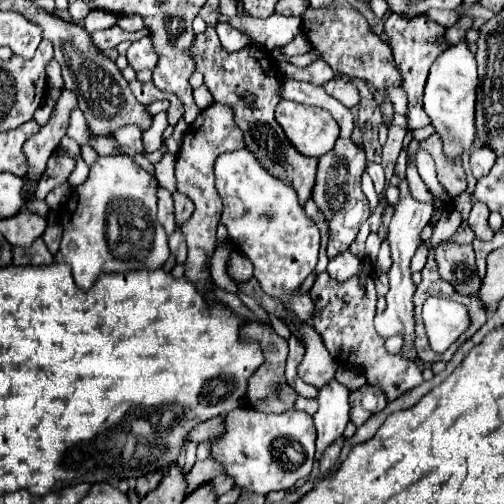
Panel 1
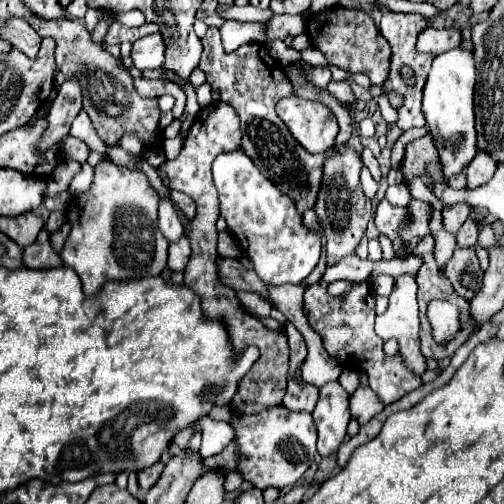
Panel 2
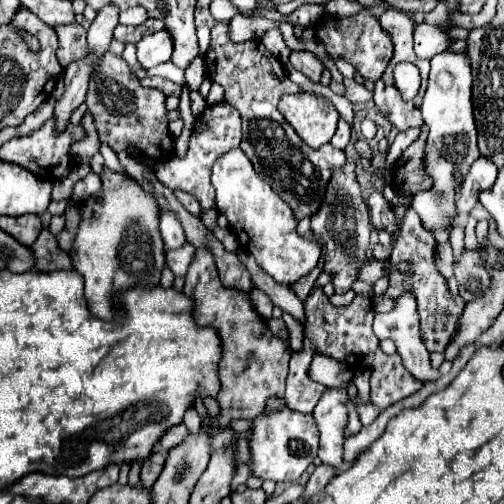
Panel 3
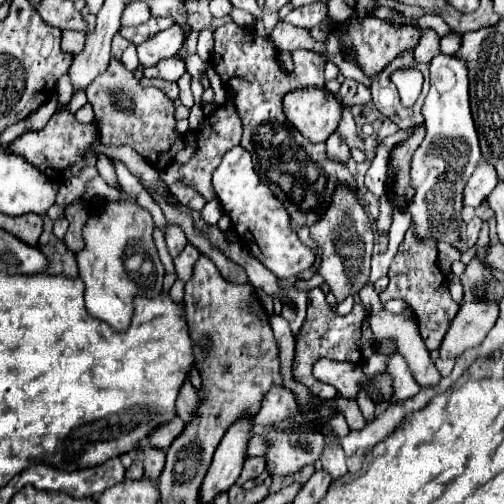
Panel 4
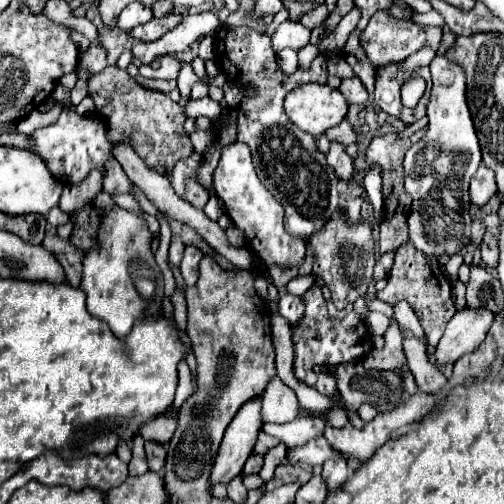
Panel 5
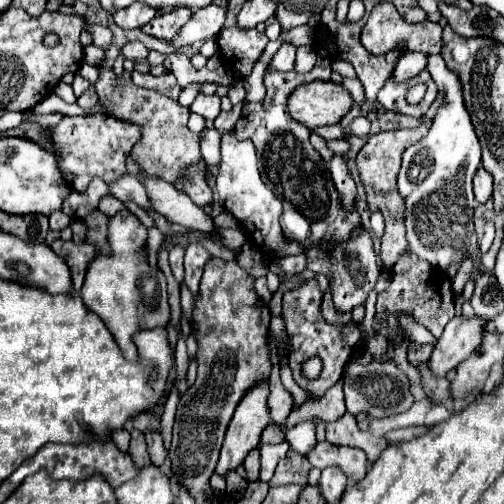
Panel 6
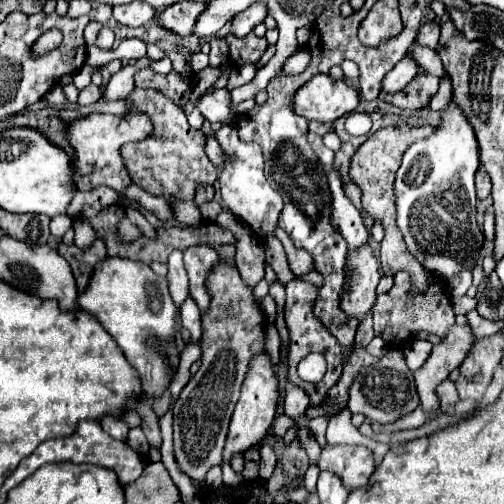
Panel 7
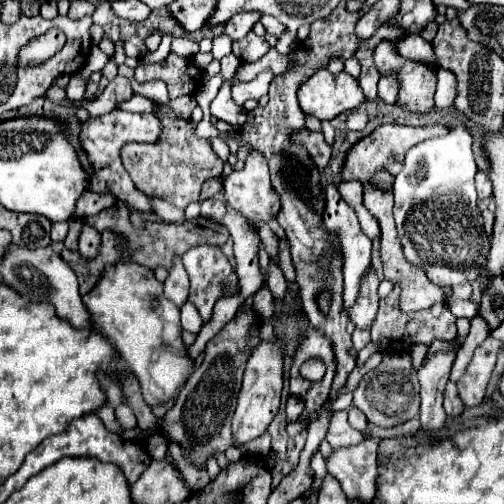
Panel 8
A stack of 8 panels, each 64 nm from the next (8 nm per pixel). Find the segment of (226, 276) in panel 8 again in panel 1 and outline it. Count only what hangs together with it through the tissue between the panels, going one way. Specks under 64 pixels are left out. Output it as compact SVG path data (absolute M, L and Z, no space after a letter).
M180 230L170 236L170 250L172 250L172 256L176 258L176 264L184 264L186 262L188 246L186 246L186 240L184 240Z

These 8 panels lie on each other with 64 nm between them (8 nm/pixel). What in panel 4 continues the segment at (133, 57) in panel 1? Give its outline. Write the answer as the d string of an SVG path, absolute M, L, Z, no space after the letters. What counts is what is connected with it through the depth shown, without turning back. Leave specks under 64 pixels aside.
M174 24L172 28L158 32L156 36L152 36L150 40L146 40L142 44L136 46L138 60L142 66L154 66L164 58L172 58L178 56L178 52L182 50L184 42L188 40L186 28L180 24Z

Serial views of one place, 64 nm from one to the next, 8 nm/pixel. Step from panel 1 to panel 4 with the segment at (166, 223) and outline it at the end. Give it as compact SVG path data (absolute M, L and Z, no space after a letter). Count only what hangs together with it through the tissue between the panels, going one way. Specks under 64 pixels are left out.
M176 224L168 226L168 230L166 230L166 244L168 244L168 250L170 250L172 258L176 258L182 252L182 248L188 244L188 240L186 240L184 232L180 230L180 226L176 226Z

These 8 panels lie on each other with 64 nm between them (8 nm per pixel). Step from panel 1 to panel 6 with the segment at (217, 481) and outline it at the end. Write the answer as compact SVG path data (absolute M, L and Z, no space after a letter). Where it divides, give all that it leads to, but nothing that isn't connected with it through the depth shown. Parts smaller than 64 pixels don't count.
M250 450L246 460L244 460L244 470L246 470L246 480L258 480L258 470L260 470L260 452Z

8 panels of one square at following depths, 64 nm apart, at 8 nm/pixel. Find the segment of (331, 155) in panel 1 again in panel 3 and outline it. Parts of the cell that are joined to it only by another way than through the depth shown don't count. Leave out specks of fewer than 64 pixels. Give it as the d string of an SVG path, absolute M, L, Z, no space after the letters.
M346 162L340 172L332 172L332 184L324 196L324 204L316 216L312 216L312 232L324 240L324 272L332 276L336 294L346 294L358 280L360 266L368 262L366 250L370 244L370 216L362 190L354 176L354 162Z

